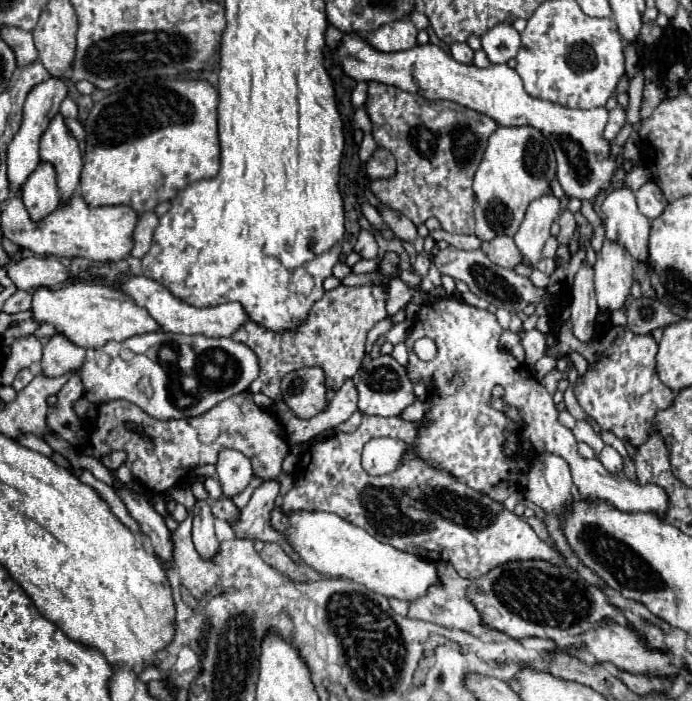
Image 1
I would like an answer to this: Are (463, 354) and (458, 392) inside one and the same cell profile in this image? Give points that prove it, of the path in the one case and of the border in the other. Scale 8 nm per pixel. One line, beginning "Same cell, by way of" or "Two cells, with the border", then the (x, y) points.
Same cell, by way of (474, 373)

